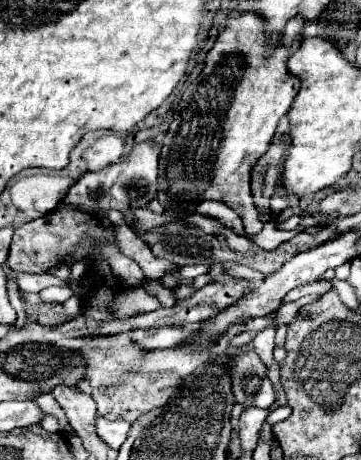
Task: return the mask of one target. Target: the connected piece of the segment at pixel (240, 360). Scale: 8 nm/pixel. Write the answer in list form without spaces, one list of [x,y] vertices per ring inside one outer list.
[[[241,349],[231,361],[231,379],[235,399],[243,407],[269,409],[275,401],[273,385],[267,379],[267,367],[255,351]]]

